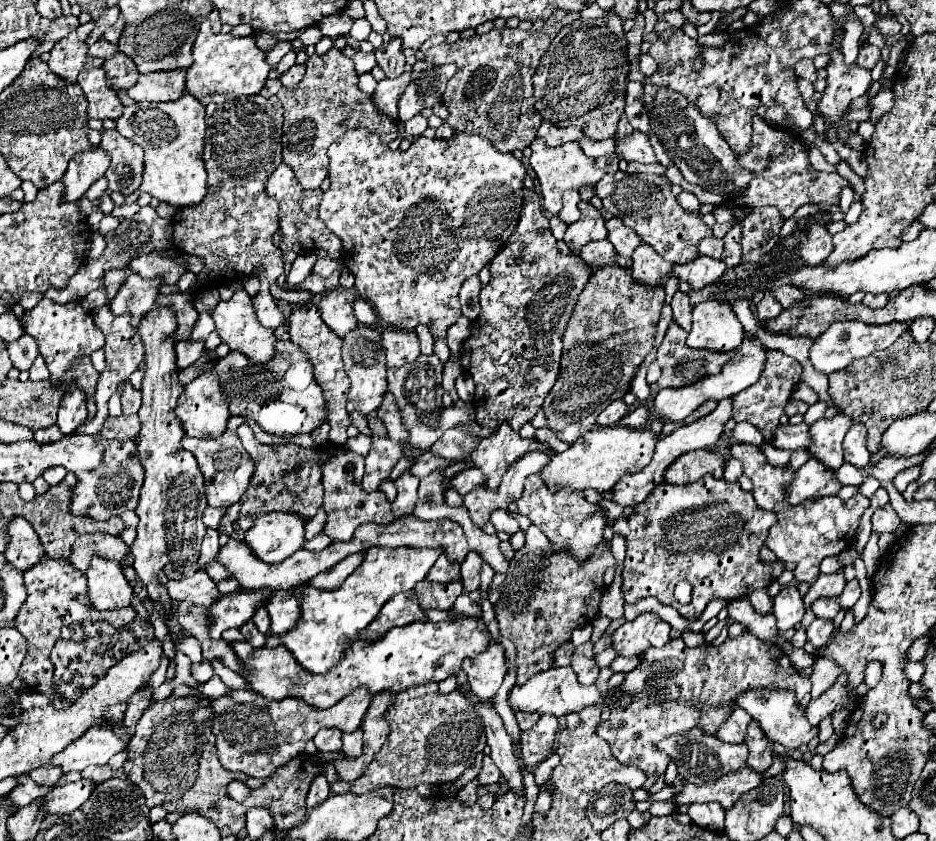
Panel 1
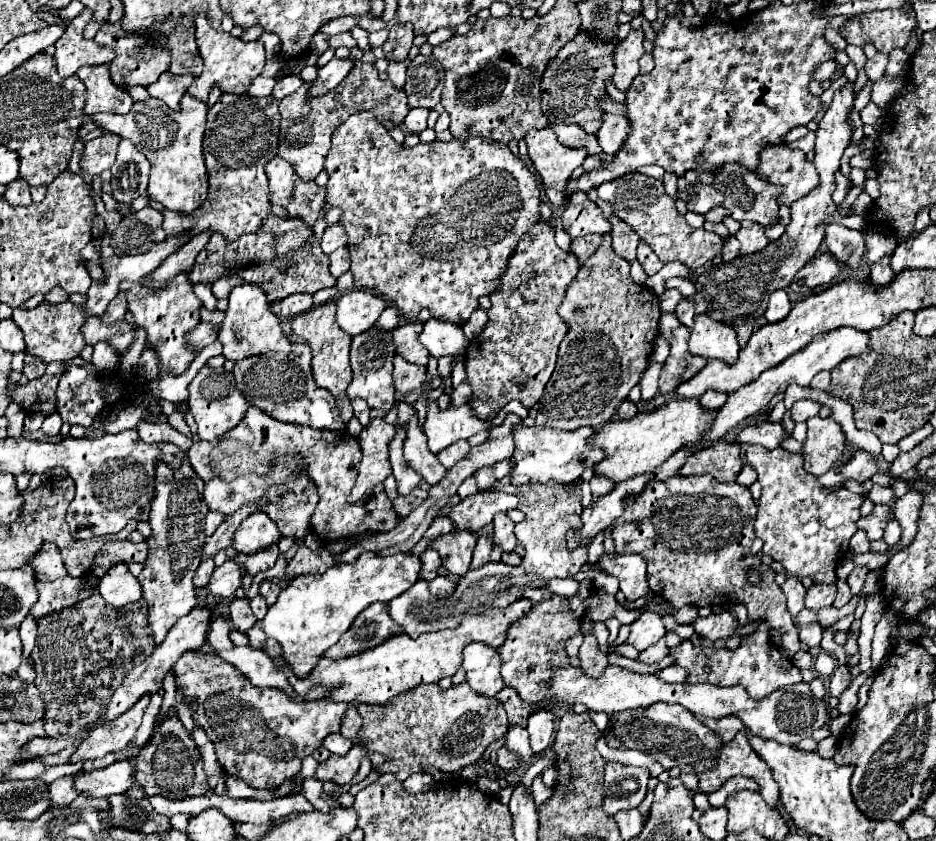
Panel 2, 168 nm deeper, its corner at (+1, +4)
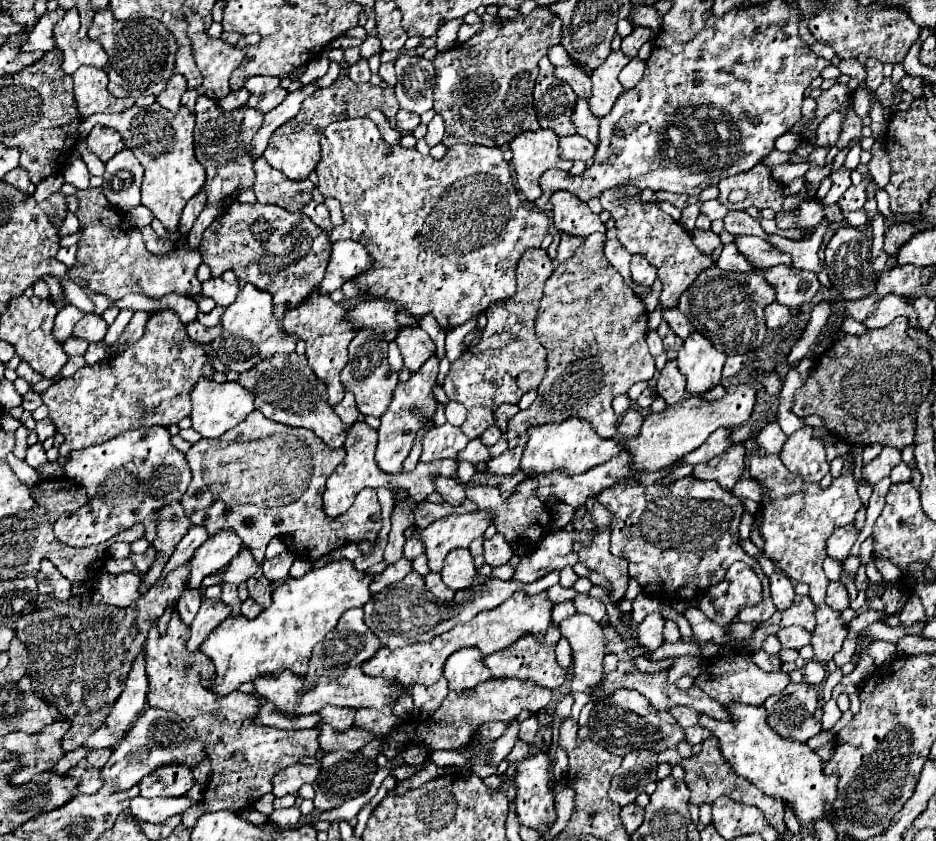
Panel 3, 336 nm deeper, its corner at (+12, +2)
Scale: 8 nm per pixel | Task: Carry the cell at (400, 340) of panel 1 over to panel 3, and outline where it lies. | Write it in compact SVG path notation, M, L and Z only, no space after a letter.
M403 328L397 338L395 338L405 366L411 372L417 372L433 354L435 354L435 344L429 338L427 332L423 332L421 328Z

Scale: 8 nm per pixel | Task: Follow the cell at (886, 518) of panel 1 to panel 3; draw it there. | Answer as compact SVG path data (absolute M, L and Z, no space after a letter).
M853 524L849 526L841 526L837 528L831 536L829 536L829 542L827 542L827 556L843 562L849 552L851 552L851 546L855 544L859 532L853 528Z

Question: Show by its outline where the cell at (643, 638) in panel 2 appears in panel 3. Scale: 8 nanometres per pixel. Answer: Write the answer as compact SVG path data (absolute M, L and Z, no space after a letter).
M653 612L635 628L635 640L653 652L665 642L663 626L665 618L659 612Z

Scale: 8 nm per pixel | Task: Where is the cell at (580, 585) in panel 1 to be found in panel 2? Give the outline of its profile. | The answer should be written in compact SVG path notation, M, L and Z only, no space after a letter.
M582 580L580 588L574 596L550 596L548 600L540 600L524 614L512 628L506 632L506 642L500 646L502 656L502 678L504 684L514 688L520 698L528 704L540 702L546 692L546 682L552 676L552 668L568 666L568 654L564 644L568 638L580 632L582 618L586 614L586 600L592 594L592 580Z

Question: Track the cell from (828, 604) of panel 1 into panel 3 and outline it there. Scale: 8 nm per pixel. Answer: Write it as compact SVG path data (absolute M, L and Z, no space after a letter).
M829 582L829 588L827 588L827 604L833 610L839 610L839 612L849 606L847 588L841 582Z

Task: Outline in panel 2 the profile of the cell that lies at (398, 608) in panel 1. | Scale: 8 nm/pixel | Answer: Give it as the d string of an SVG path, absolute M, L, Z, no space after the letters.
M372 604L372 608L368 606L352 624L352 628L348 628L348 632L332 646L328 648L328 652L324 652L324 656L328 658L342 658L342 656L350 656L362 650L368 650L372 646L378 646L380 642L384 642L386 638L404 632L388 614L388 606L386 604Z

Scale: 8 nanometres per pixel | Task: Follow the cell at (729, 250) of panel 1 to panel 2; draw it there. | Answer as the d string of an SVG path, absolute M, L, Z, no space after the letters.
M752 222L752 224L742 224L740 230L736 232L736 238L740 240L740 256L742 254L752 254L760 252L770 240L764 236L764 226Z

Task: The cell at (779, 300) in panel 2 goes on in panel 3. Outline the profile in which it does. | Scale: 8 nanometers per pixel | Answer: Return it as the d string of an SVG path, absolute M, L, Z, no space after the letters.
M773 302L765 308L765 320L767 320L769 330L777 330L791 320L791 310L787 306L781 306L781 304Z

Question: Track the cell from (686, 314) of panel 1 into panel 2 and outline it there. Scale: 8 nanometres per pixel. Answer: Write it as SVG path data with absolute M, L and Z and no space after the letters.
M682 298L680 302L678 302L678 308L676 308L676 316L678 316L678 320L684 324L684 326L688 326L688 328L692 328L692 324L694 324L694 304L692 304L692 298Z

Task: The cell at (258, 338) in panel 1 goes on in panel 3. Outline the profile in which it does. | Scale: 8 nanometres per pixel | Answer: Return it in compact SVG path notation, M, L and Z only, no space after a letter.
M245 284L239 290L235 302L227 306L225 314L221 316L221 324L223 324L223 334L211 342L211 348L229 370L235 370L239 374L251 370L251 366L277 352L295 350L297 340L285 334L281 322L273 316L273 294L257 290L255 286Z

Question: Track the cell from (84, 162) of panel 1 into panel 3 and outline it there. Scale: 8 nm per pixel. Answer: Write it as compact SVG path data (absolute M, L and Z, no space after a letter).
M97 124L97 126L91 130L91 134L89 134L89 138L87 138L87 144L89 144L89 148L91 148L103 162L111 160L119 150L125 148L121 134L119 134L117 130L113 130L113 128L107 128L107 126L101 126L101 124Z

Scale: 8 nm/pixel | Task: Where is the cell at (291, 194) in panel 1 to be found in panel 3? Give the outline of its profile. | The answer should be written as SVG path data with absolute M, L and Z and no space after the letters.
M261 156L255 160L255 182L253 192L261 204L277 204L289 212L301 212L301 208L311 202L313 184L309 180L289 180L283 172L271 168Z

